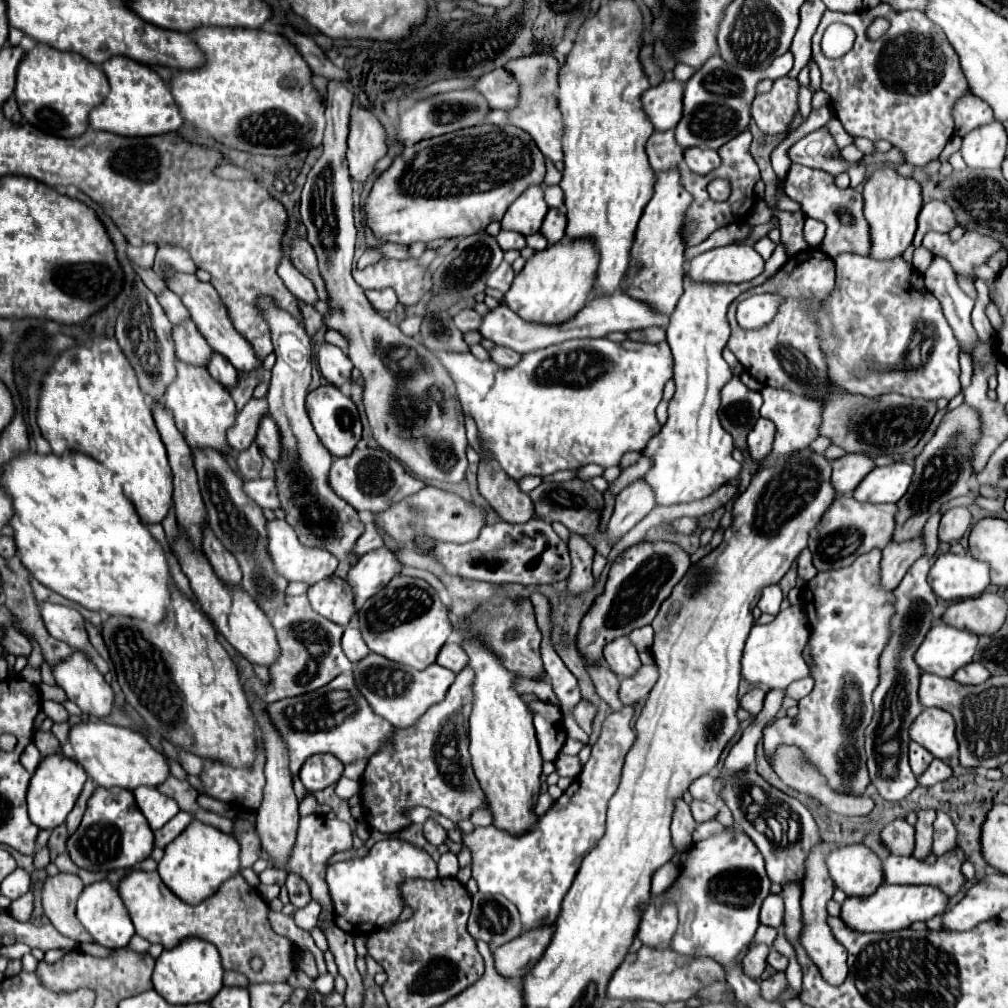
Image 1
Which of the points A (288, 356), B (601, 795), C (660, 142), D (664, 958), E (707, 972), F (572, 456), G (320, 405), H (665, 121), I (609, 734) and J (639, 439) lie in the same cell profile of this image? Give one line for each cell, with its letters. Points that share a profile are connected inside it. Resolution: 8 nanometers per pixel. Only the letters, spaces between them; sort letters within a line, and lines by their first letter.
A
B I
C
D E
F J
G
H

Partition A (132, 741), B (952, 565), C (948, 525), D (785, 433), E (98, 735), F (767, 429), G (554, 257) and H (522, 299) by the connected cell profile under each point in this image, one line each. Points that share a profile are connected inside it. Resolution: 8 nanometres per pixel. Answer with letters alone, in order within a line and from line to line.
A E
B
C
D
F
G H

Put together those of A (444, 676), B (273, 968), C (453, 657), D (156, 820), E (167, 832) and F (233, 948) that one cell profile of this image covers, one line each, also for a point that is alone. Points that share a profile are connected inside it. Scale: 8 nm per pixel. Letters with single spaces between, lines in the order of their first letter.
A
B F
C
D
E

